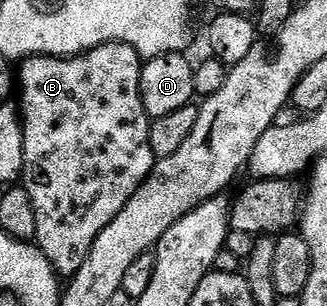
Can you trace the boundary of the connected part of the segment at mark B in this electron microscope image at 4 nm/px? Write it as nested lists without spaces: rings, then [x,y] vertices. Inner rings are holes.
[[[103,44],[97,48],[91,48],[80,56],[30,56],[23,61],[18,68],[18,108],[22,113],[24,125],[24,170],[22,173],[22,186],[30,194],[30,202],[34,206],[34,218],[36,219],[37,248],[50,262],[50,266],[61,278],[71,278],[78,274],[82,262],[90,254],[90,246],[94,246],[94,238],[118,218],[118,210],[130,202],[130,198],[142,186],[142,182],[152,172],[157,158],[152,153],[150,146],[150,130],[152,125],[150,117],[146,114],[146,106],[142,106],[142,94],[140,93],[140,69],[142,58],[130,46],[125,44]]]

